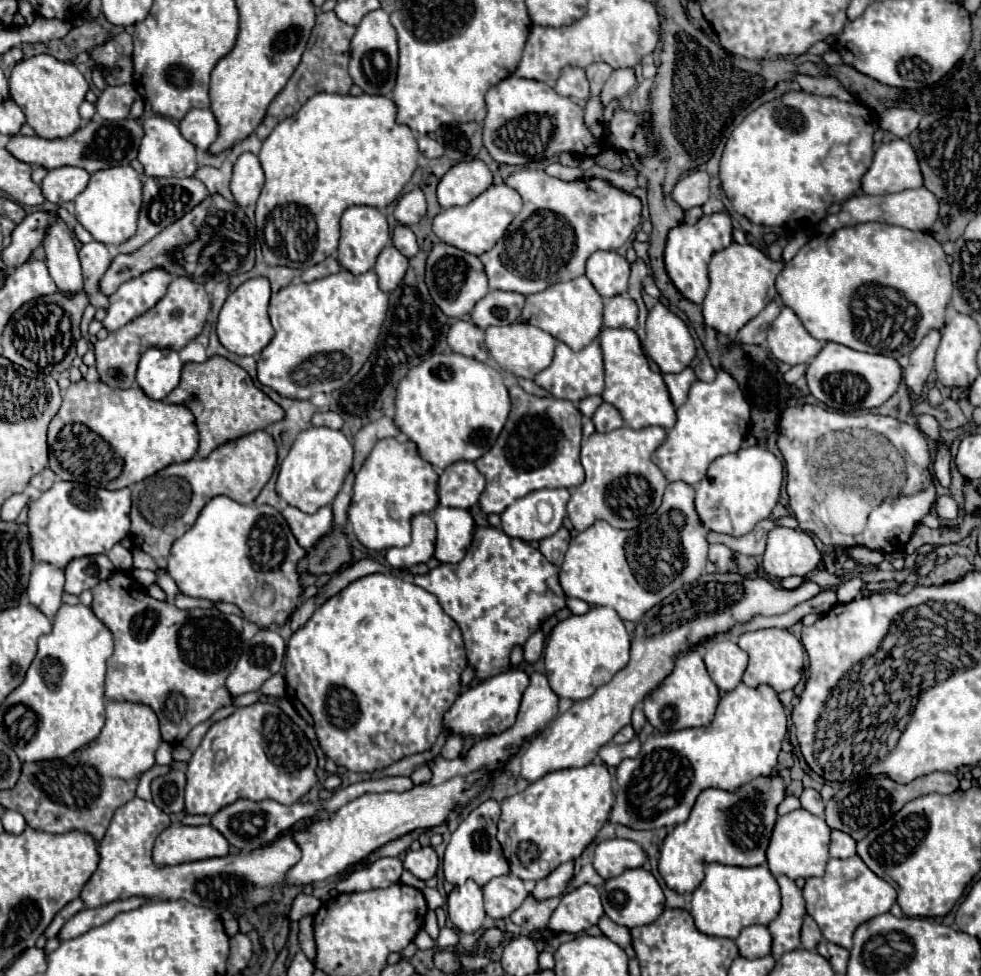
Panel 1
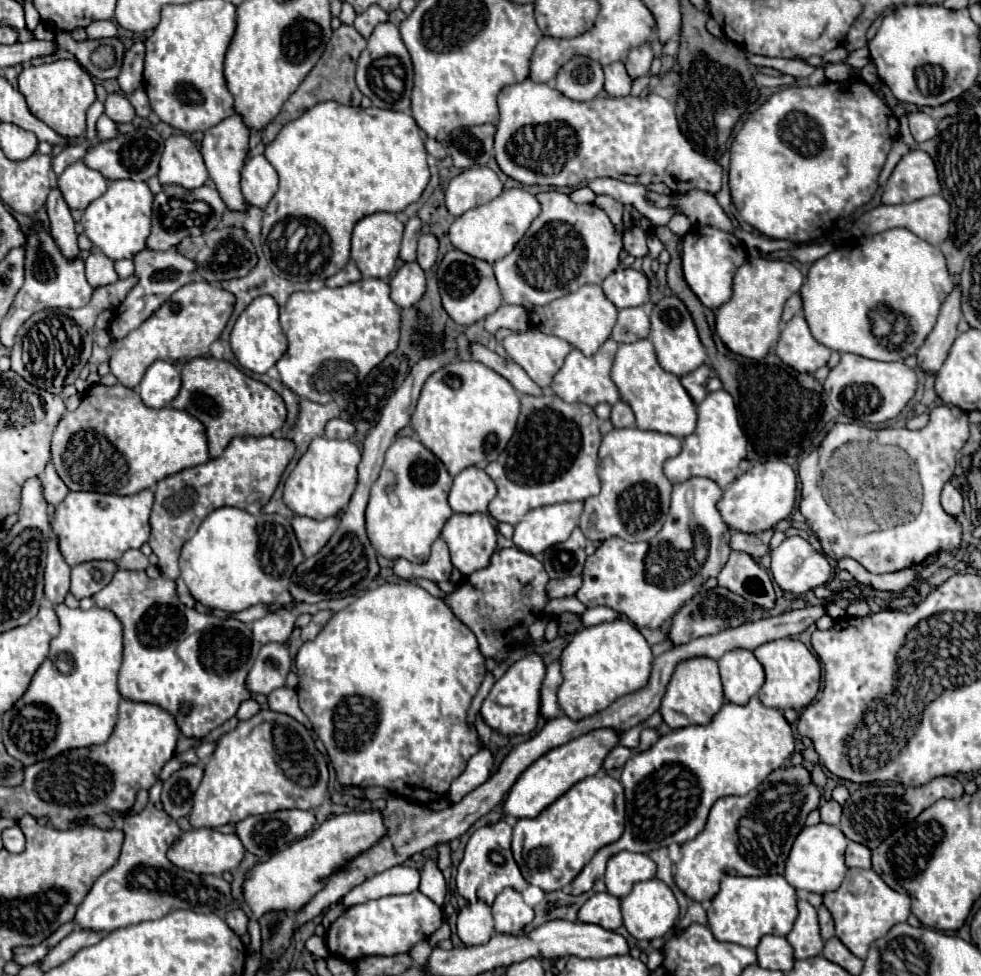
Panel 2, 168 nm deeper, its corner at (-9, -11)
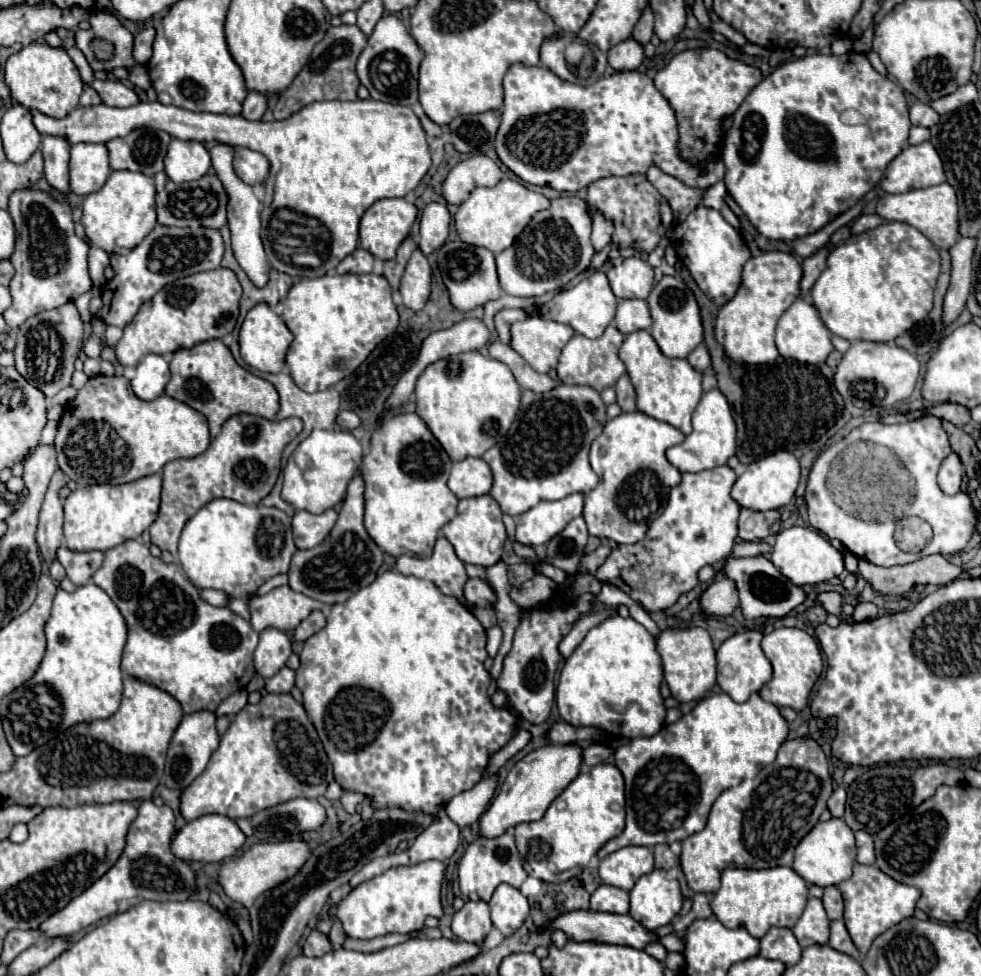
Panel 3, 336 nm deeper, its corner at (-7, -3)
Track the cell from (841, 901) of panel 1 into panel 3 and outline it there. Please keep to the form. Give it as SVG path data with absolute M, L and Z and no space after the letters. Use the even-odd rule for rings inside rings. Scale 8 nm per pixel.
M854 864L854 874L838 884L838 890L844 898L844 924L848 928L848 934L854 942L854 946L866 954L872 940L886 932L890 926L898 924L902 918L908 918L914 914L916 900L920 898L918 890L914 886L900 884L892 880L888 874L878 870L878 866L866 866L866 864Z

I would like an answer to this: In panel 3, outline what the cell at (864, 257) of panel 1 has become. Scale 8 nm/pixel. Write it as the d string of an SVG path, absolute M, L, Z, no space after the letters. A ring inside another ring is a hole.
M884 222L874 230L850 236L838 244L826 258L826 270L812 286L812 304L824 326L846 340L892 342L906 334L934 308L934 290L940 274L940 254L936 246L914 226L904 222Z

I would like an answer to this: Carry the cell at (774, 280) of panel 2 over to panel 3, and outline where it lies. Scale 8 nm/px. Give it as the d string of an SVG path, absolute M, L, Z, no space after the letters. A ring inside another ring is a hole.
M762 252L760 256L752 256L742 270L742 284L736 292L736 296L726 302L716 318L716 340L724 346L726 354L734 360L734 362L748 362L748 364L762 364L762 362L774 362L774 358L778 358L778 350L774 346L774 328L778 318L784 314L784 310L798 298L798 280L802 276L802 268L800 262L796 262L796 258L788 252Z

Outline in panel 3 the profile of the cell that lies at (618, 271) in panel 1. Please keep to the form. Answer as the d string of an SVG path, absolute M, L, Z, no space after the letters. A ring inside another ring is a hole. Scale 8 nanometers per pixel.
M626 258L620 264L614 264L608 272L608 282L616 298L648 298L654 272L652 266L640 258Z

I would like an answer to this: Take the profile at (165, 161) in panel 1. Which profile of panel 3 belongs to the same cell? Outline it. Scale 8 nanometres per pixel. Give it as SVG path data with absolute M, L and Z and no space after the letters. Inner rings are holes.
M172 138L166 158L164 172L172 182L192 182L202 178L210 168L210 154L200 142Z

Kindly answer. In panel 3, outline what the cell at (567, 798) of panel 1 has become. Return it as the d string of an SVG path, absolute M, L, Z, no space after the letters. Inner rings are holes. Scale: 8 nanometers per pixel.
M612 764L592 766L574 778L538 822L516 826L524 870L542 882L564 882L582 872L598 848L624 830L624 778Z

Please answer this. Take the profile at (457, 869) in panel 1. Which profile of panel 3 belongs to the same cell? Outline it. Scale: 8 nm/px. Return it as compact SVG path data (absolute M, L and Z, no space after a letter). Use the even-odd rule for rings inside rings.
M512 828L506 830L504 834L496 836L496 838L480 836L478 840L474 840L466 848L466 852L464 852L464 856L458 864L458 882L464 900L484 900L484 902L488 902L498 884L506 882L514 888L520 888L522 882L526 880L526 876L528 874L522 868L520 854L514 846L514 830Z

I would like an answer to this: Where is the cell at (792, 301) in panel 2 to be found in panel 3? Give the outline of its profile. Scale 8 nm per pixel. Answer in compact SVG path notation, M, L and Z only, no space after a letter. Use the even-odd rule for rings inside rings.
M822 248L820 252L816 252L814 256L806 258L802 262L802 278L800 278L800 296L806 296L810 292L810 288L814 286L814 282L818 280L820 272L826 268L826 256L828 256L828 248Z

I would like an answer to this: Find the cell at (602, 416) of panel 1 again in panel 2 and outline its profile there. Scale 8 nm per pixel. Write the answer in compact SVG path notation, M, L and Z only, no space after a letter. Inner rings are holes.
M618 400L614 406L612 406L612 416L610 416L614 428L628 428L628 426L634 426L634 414L632 414L632 408L628 406L628 402L624 400Z

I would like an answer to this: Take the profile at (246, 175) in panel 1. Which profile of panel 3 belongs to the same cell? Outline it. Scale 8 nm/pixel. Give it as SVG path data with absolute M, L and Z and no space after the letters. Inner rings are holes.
M236 148L234 170L242 182L246 182L248 186L256 186L266 180L268 170L270 170L270 162L264 154L260 154L256 150Z

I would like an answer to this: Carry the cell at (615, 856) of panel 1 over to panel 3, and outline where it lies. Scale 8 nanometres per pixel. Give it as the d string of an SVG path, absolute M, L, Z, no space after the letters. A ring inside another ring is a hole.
M646 846L620 848L608 854L598 868L602 884L616 886L622 890L630 890L640 876L652 870L654 870L654 854L652 848Z

